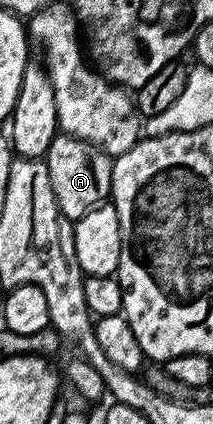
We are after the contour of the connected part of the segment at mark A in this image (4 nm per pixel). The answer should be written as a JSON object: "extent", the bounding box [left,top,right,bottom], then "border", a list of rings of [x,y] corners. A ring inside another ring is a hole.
{"extent":[43,133,113,220],"border":[[[58,133],[51,141],[43,161],[49,170],[55,201],[69,220],[81,219],[91,208],[100,207],[110,198],[113,189],[113,159],[95,145],[76,139],[73,135]]]}

